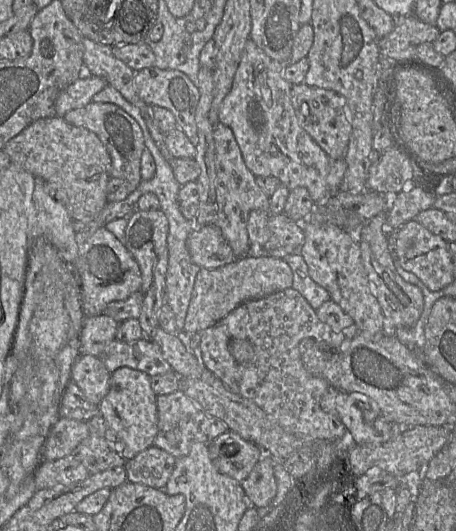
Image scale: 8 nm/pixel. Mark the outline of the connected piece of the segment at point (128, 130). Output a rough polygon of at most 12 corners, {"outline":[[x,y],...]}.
{"outline":[[93,101],[67,112],[71,125],[93,132],[111,159],[111,178],[142,181],[146,147],[134,118]]}

